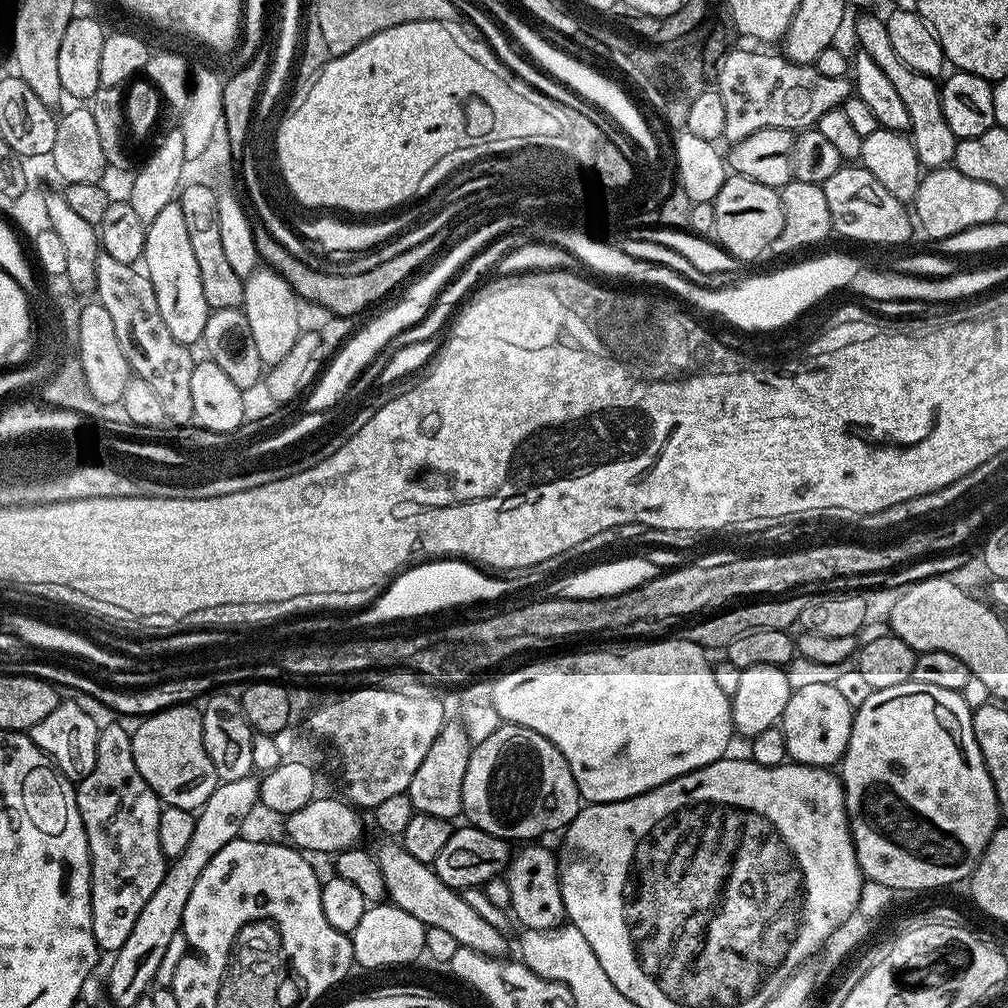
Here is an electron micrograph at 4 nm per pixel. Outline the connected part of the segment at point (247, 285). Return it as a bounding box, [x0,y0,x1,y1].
[242,266,301,366]

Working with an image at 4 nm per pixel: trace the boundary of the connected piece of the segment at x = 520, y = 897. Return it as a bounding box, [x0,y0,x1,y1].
[506,842,565,932]

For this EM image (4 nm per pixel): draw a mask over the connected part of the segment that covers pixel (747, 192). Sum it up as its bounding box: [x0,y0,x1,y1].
[713,175,784,262]

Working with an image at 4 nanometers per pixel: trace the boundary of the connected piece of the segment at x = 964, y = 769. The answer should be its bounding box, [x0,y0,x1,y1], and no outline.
[838,680,1002,892]

